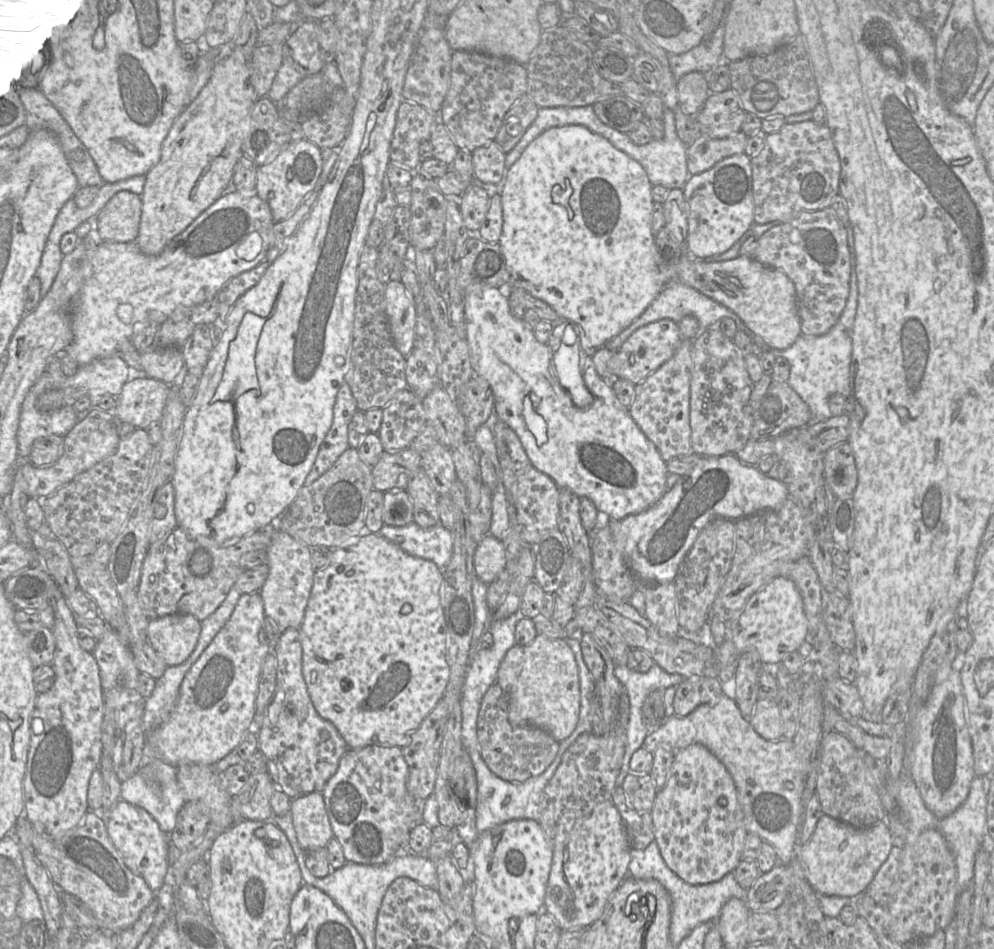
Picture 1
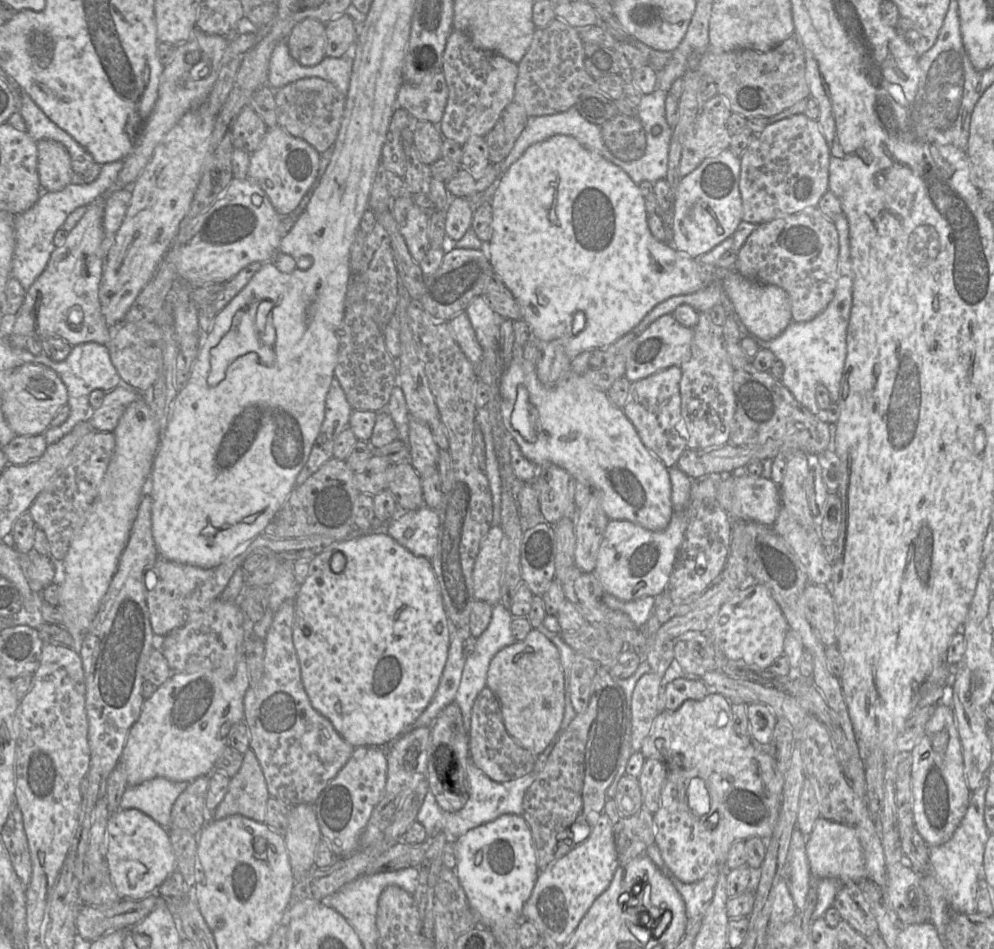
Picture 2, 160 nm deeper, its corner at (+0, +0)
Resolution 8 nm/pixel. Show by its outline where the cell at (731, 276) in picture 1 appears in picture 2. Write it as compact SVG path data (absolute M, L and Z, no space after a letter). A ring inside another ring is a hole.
M554 135L528 147L523 155L505 173L501 174L499 186L491 199L491 206L493 234L489 243L485 243L485 253L494 273L498 275L512 293L520 307L521 319L528 324L530 333L544 343L553 340L560 341L570 361L582 352L608 347L615 343L633 331L654 307L665 300L673 296L679 296L680 294L697 292L710 285L714 280L721 280L725 292L734 304L744 325L760 339L769 341L778 337L793 321L789 295L781 287L745 278L734 268L721 268L714 265L702 264L698 259L691 258L687 254L677 251L672 246L658 241L649 229L645 197L642 195L639 186L621 167L606 160L597 152L583 146L572 136ZM578 312L584 314L585 326L580 333L574 335L572 323L574 315Z

